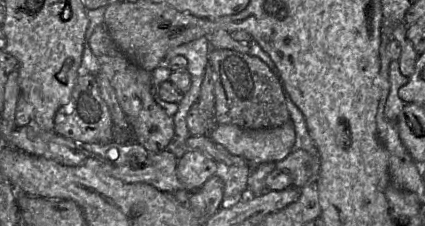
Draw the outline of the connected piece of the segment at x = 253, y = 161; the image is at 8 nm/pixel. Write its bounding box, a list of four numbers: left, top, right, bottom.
[208,120,295,166]

